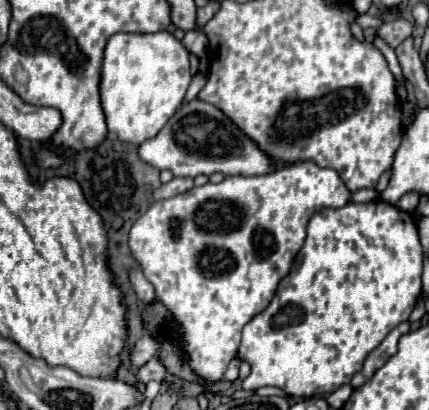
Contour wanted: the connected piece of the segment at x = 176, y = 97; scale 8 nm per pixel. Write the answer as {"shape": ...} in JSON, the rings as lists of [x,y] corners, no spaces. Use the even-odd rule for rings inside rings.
{"shape":[[[156,32],[156,34],[114,34],[104,50],[104,66],[102,66],[102,82],[100,82],[100,96],[102,108],[106,114],[108,130],[116,134],[118,140],[130,144],[142,144],[150,140],[164,128],[164,124],[172,118],[178,106],[184,100],[188,84],[192,80],[188,50],[176,40],[170,32]]]}

